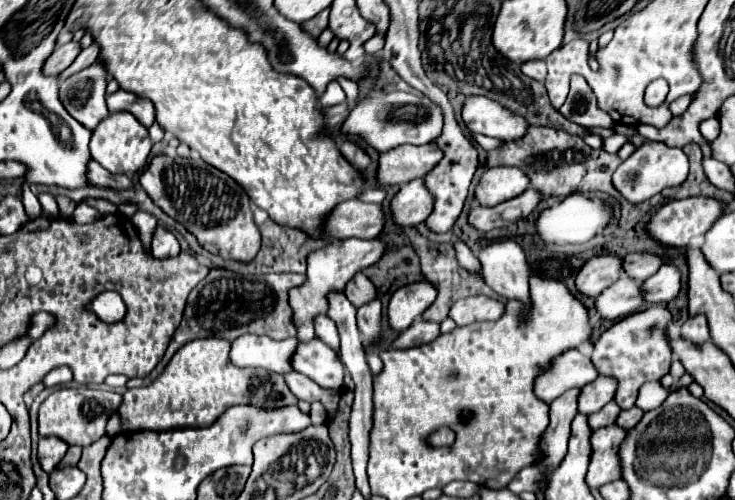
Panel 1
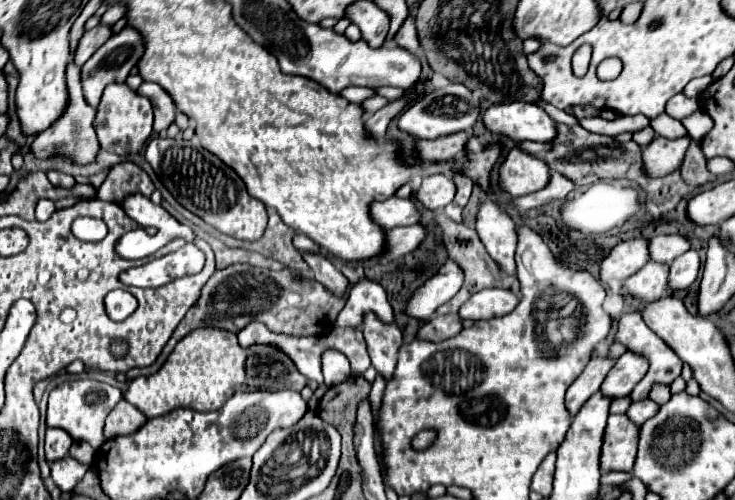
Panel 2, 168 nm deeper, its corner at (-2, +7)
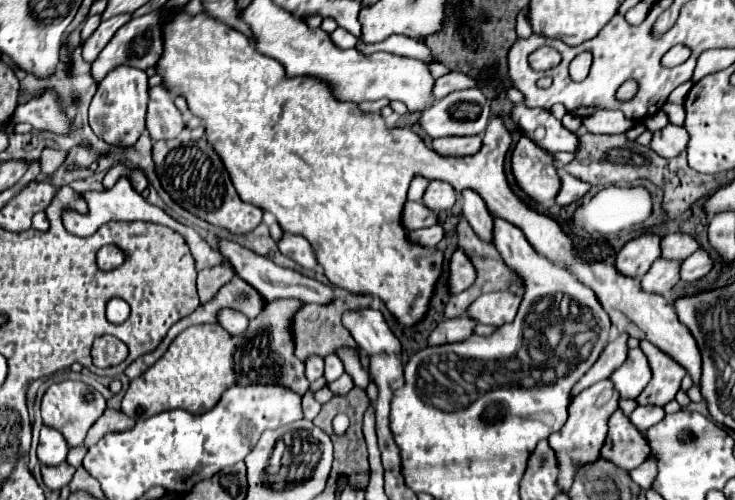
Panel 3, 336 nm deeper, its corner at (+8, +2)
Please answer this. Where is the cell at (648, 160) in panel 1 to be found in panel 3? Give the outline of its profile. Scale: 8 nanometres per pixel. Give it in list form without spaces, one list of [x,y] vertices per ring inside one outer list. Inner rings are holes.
[[[668,124],[662,130],[654,132],[654,138],[650,142],[652,150],[658,152],[664,158],[672,158],[678,156],[682,150],[686,150],[688,144],[688,132],[684,126],[674,126]]]

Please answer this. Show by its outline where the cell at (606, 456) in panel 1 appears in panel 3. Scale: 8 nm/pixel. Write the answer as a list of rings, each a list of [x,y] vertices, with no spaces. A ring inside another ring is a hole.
[[[616,410],[608,422],[610,430],[602,446],[604,458],[612,460],[624,470],[634,470],[648,460],[650,446],[642,432],[638,432],[622,410]]]

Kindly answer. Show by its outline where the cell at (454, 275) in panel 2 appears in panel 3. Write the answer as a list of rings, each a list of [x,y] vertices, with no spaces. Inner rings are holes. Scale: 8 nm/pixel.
[[[458,248],[450,260],[450,288],[452,294],[460,294],[466,288],[470,288],[476,280],[476,268],[466,256],[462,248]]]

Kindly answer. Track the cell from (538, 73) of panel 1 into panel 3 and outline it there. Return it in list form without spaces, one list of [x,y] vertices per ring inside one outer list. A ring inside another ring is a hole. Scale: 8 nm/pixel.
[[[524,6],[518,14],[518,26],[516,26],[516,32],[518,32],[518,38],[524,38],[524,36],[530,36],[532,34],[532,26],[528,22],[528,6]]]

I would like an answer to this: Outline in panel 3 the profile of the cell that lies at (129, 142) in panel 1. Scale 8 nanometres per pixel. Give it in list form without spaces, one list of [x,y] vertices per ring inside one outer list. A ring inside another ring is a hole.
[[[116,66],[98,84],[98,92],[90,104],[90,126],[104,142],[114,146],[132,146],[142,130],[148,104],[148,76],[144,70],[130,66]]]

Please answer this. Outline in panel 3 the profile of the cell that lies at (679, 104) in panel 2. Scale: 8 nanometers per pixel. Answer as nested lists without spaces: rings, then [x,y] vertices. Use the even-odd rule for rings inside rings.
[[[687,81],[672,91],[672,96],[668,98],[668,102],[676,102],[676,104],[683,104],[688,92],[692,87],[692,83]]]

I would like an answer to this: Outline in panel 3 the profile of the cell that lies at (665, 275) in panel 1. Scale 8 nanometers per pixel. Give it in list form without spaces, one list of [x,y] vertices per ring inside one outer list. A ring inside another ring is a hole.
[[[696,250],[692,256],[688,256],[680,270],[682,270],[682,280],[686,282],[694,282],[704,278],[710,270],[714,268],[714,258],[706,252],[706,250]]]

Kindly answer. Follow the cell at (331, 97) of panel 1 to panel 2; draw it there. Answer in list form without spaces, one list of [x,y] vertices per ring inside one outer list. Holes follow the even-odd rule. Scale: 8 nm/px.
[[[346,87],[346,89],[340,91],[340,95],[342,95],[344,99],[348,99],[348,101],[352,101],[352,103],[360,103],[360,101],[364,101],[366,97],[372,97],[374,91],[372,91],[372,89],[364,89],[364,87]]]

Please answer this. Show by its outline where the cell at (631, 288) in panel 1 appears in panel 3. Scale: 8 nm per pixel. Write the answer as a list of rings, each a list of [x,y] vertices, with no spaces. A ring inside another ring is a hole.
[[[660,258],[642,278],[642,288],[646,292],[656,292],[668,296],[670,290],[680,282],[680,260]]]

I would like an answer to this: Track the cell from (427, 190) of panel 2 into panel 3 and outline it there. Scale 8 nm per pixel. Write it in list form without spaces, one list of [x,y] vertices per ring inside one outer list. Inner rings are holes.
[[[430,182],[424,200],[422,200],[428,208],[432,208],[434,212],[442,212],[442,210],[450,210],[456,202],[456,190],[448,184],[448,182]]]

